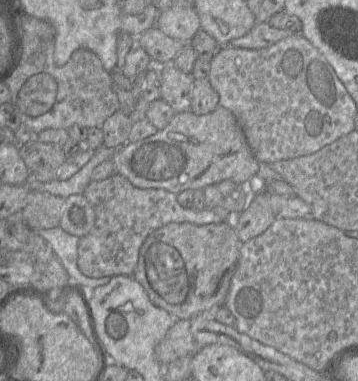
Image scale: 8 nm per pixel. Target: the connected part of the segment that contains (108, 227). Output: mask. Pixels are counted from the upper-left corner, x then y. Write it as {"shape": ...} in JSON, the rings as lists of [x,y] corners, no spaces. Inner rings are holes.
{"shape":[[[118,173],[101,181],[91,181],[83,191],[83,195],[95,211],[95,224],[92,230],[79,240],[77,265],[80,271],[90,278],[133,276],[138,264],[140,248],[145,239],[166,224],[193,223],[204,225],[232,220],[230,212],[225,209],[195,210],[184,208],[179,204],[177,194],[165,189],[137,188],[126,177]]]}

